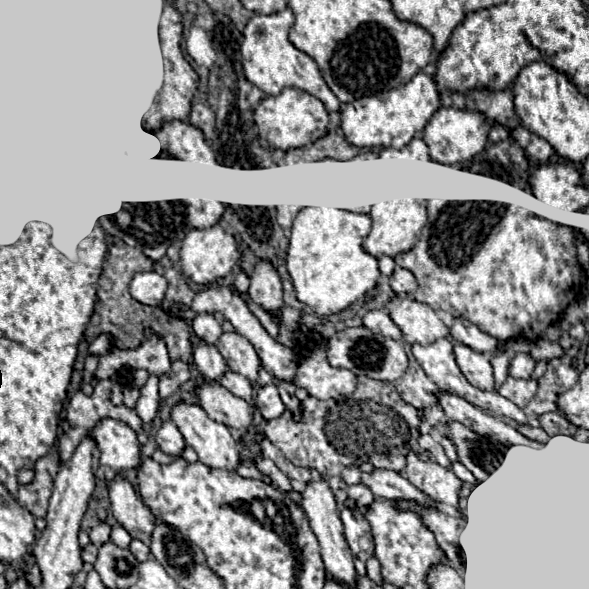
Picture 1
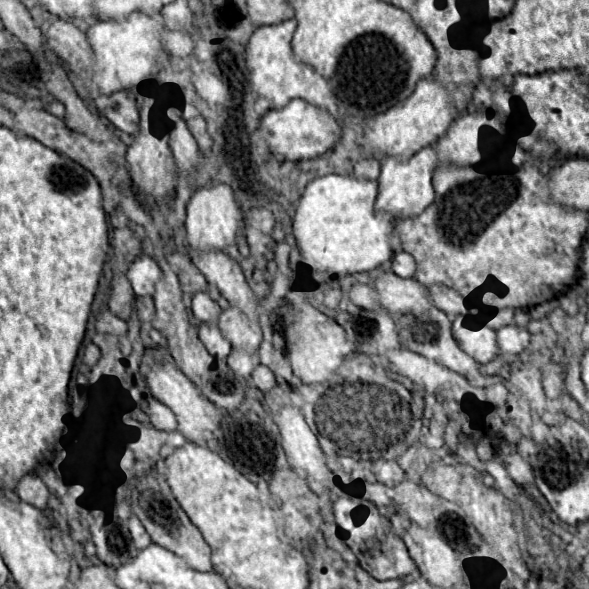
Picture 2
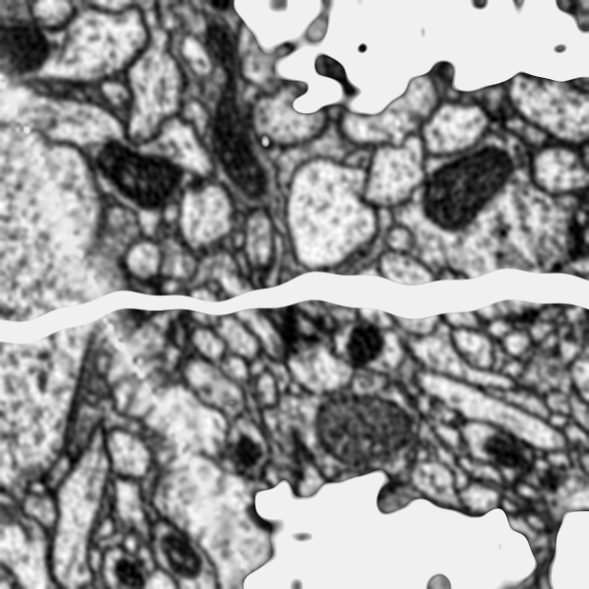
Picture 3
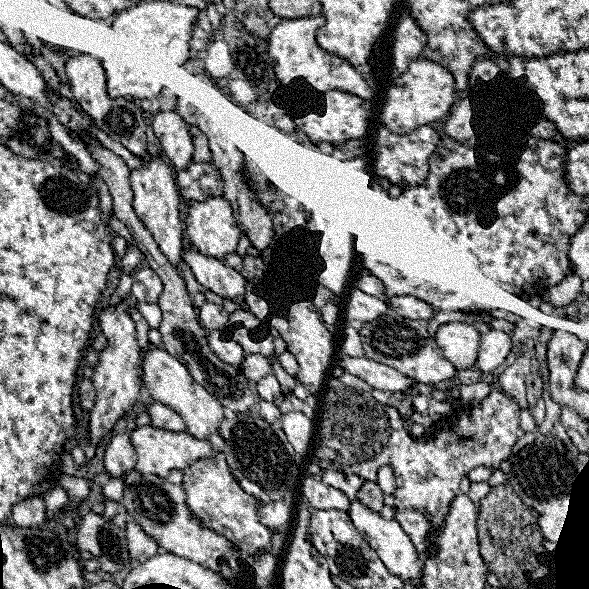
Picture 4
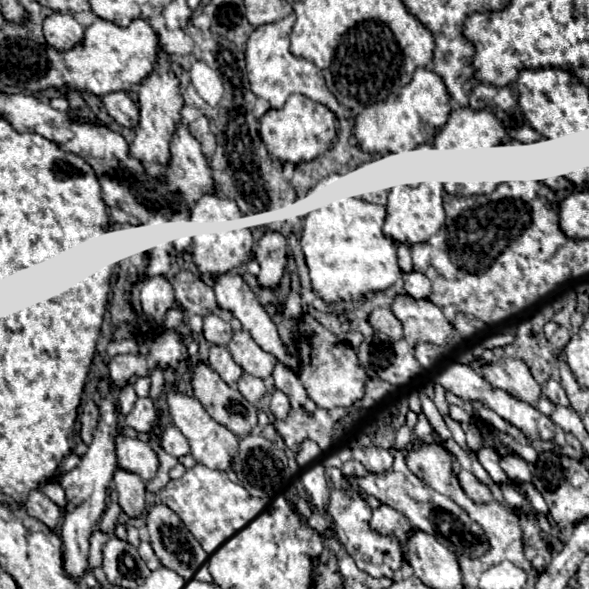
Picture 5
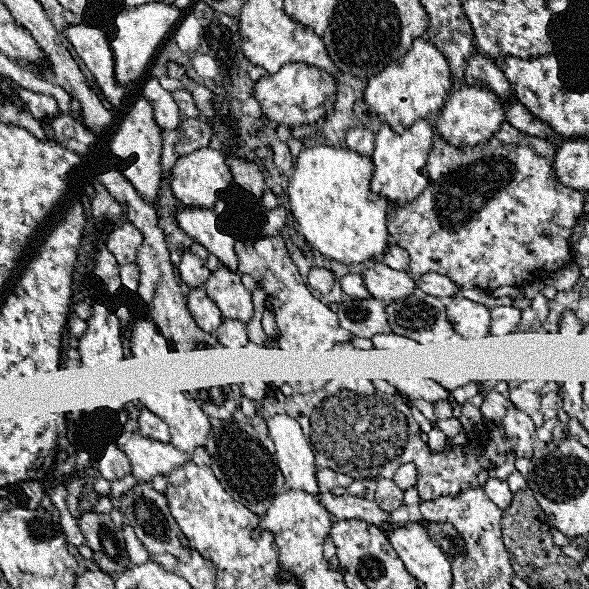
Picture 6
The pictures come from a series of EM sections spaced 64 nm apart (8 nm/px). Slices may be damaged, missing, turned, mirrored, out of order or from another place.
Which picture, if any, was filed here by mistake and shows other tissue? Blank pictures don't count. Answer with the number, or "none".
none

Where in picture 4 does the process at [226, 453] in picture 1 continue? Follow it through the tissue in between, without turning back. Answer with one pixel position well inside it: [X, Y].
[168, 379]

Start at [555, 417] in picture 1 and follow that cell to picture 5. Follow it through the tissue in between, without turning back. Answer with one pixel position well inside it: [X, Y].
[553, 392]

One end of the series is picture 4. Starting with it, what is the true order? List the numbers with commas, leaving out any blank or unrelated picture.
4, 6, 2, 5, 3, 1

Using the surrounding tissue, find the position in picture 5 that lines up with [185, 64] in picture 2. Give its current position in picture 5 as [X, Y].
[186, 64]

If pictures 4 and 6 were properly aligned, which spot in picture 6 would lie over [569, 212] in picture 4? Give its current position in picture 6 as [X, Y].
[567, 202]

